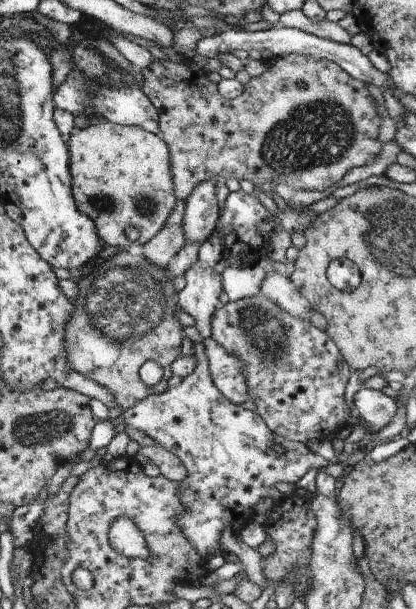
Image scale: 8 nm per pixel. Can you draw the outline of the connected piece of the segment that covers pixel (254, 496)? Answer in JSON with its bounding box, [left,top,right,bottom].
[120,342,332,559]

